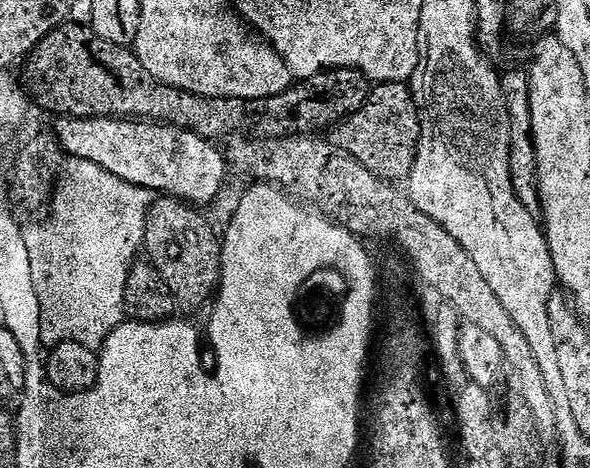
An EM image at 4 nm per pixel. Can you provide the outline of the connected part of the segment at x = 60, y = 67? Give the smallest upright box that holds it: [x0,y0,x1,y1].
[26,22,372,142]

